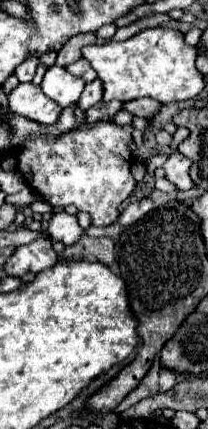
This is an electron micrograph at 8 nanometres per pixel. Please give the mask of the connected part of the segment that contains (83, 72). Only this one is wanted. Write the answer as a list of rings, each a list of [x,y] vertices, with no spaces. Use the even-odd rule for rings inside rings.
[[[78,59],[76,63],[72,63],[72,65],[68,65],[66,67],[72,75],[78,75],[78,77],[82,77],[86,83],[88,81],[94,81],[98,75],[94,73],[94,69],[92,69],[92,65],[86,61],[86,59]]]

